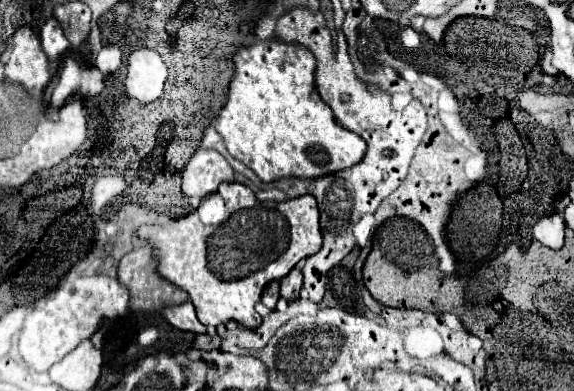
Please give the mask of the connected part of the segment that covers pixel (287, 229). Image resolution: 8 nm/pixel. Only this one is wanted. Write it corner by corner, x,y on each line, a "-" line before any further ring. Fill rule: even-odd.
222,183
218,187
218,193
226,201
226,219
220,225
204,225
194,211
170,225
142,225
138,229
138,235
142,239
148,239
154,247
154,253
160,257
158,273
188,291
190,301
196,307
196,315
206,327
216,327
230,319
236,319
244,327
258,327
262,319
256,311
256,303
266,283
286,277
300,259
318,253
318,249
322,247
318,203
310,195
286,199
282,203
262,203
256,199
250,187
240,183

